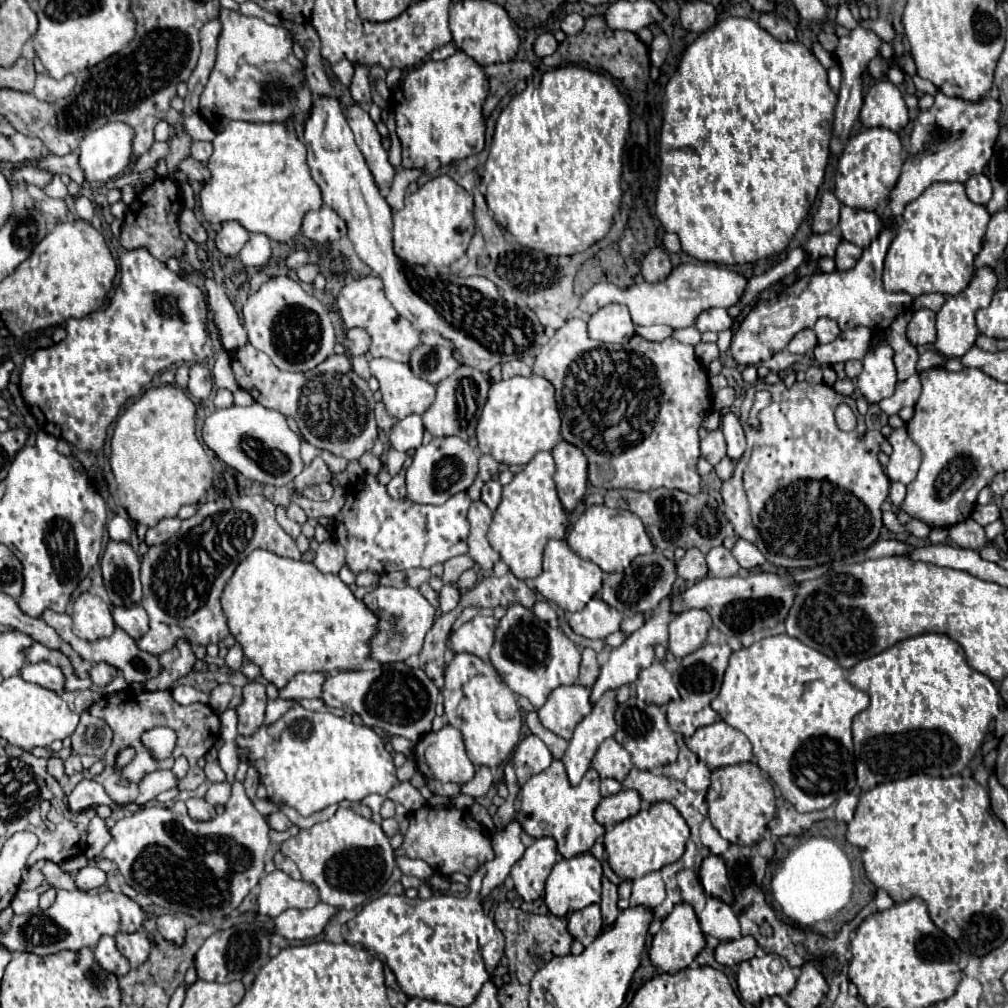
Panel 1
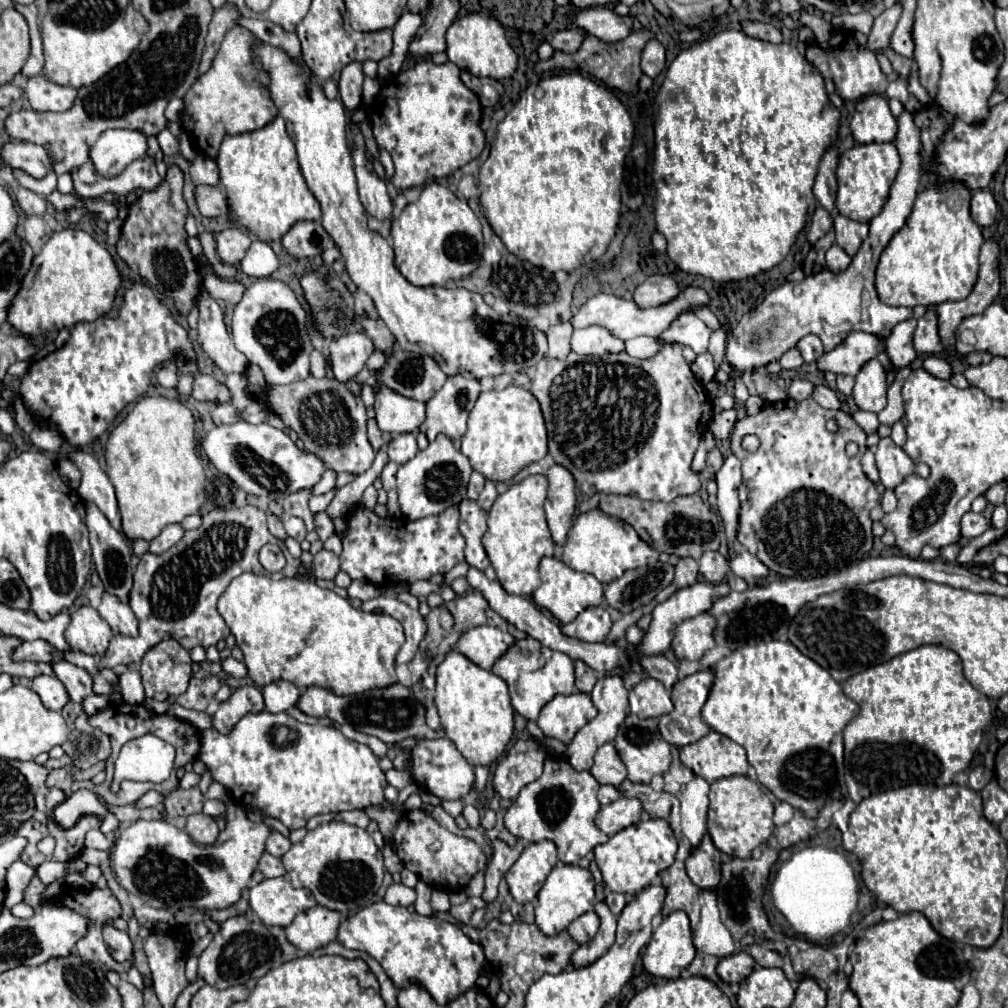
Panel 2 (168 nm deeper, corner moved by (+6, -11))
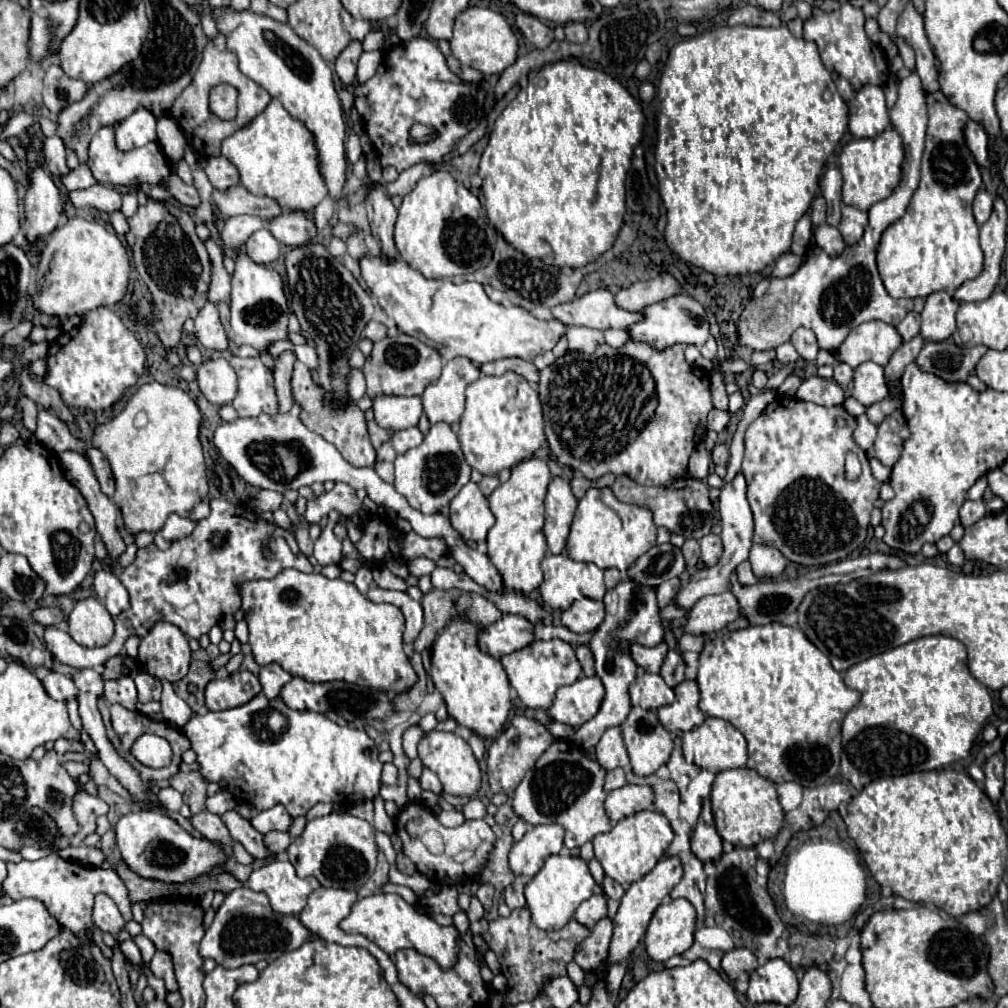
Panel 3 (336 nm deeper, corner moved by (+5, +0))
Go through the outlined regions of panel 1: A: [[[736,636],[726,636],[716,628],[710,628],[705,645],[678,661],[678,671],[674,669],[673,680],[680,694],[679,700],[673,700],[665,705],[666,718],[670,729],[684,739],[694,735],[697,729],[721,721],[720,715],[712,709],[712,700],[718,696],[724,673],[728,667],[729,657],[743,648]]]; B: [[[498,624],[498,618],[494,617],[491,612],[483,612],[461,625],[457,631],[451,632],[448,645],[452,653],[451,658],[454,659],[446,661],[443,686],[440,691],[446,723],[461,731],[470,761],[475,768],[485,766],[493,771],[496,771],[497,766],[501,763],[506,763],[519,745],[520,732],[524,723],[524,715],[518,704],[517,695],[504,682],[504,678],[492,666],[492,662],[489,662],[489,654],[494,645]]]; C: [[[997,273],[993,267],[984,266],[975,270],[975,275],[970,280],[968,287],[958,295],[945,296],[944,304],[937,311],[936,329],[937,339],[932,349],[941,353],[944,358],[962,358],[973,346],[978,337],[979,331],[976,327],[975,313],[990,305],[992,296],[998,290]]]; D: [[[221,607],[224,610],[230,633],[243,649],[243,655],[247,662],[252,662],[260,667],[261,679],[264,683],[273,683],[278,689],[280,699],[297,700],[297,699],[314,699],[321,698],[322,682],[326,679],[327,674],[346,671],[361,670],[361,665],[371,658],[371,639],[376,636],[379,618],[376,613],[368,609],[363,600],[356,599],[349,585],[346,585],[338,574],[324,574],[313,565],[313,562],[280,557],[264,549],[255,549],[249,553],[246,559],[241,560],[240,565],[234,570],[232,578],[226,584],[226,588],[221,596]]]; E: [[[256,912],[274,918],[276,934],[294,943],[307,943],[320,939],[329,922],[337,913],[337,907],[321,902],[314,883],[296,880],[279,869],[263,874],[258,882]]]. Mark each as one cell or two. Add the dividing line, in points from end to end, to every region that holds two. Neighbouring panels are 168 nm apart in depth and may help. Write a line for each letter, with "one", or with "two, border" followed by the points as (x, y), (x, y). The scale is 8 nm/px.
A: one
B: two, border (452, 654), (456, 652), (469, 652), (488, 662)
C: one
D: two, border (326, 674), (316, 671), (300, 671), (278, 689)
E: two, border (320, 902), (307, 908), (287, 908), (274, 918)

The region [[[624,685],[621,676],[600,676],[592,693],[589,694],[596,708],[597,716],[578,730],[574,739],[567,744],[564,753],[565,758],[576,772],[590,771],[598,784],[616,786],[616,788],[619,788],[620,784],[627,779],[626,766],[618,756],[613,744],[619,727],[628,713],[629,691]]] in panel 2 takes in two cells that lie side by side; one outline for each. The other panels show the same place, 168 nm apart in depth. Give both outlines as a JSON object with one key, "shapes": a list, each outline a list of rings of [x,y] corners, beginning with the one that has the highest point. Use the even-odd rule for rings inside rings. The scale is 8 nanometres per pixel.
{"shapes":[[[[600,676],[592,693],[589,694],[596,708],[597,716],[578,730],[574,735],[574,739],[567,744],[564,753],[565,758],[567,758],[568,762],[572,765],[572,768],[575,768],[576,772],[589,771],[593,766],[594,753],[599,746],[613,743],[613,740],[616,739],[619,727],[624,722],[629,707],[629,691],[624,685],[621,676]]],[[[613,743],[599,746],[593,756],[593,766],[590,774],[596,778],[598,784],[620,787],[627,779],[624,762],[618,756]]]]}

